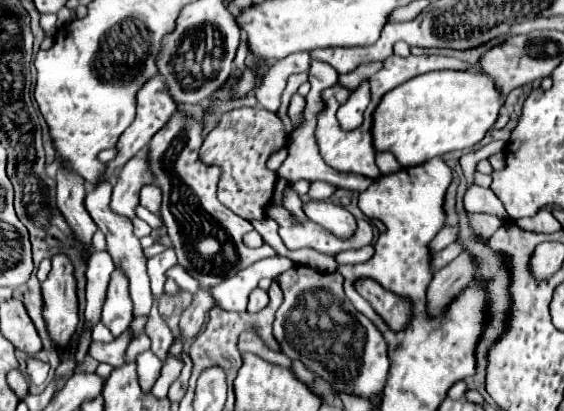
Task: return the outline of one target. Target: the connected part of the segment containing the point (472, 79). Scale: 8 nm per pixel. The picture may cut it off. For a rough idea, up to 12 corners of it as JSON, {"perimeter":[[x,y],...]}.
{"perimeter":[[475,69],[431,71],[373,113],[403,167],[469,149],[503,99]]}

